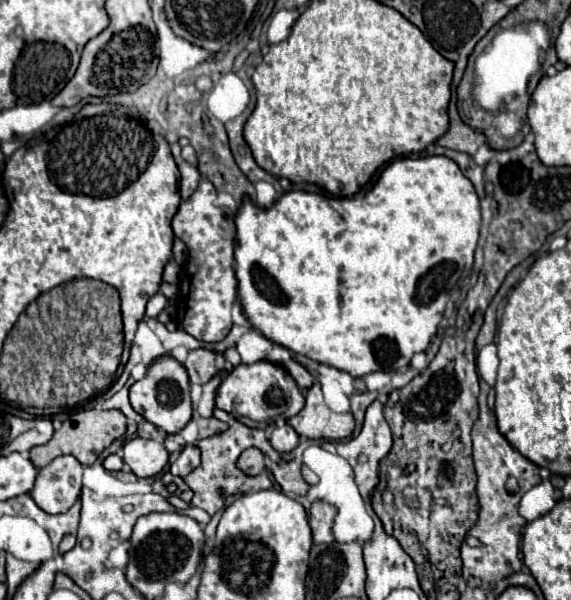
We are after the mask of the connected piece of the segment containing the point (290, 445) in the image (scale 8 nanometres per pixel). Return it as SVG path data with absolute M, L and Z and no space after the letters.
M281 422L281 424L275 424L271 436L271 446L279 452L291 452L297 444L299 444L299 436L297 432L287 424L287 422Z

